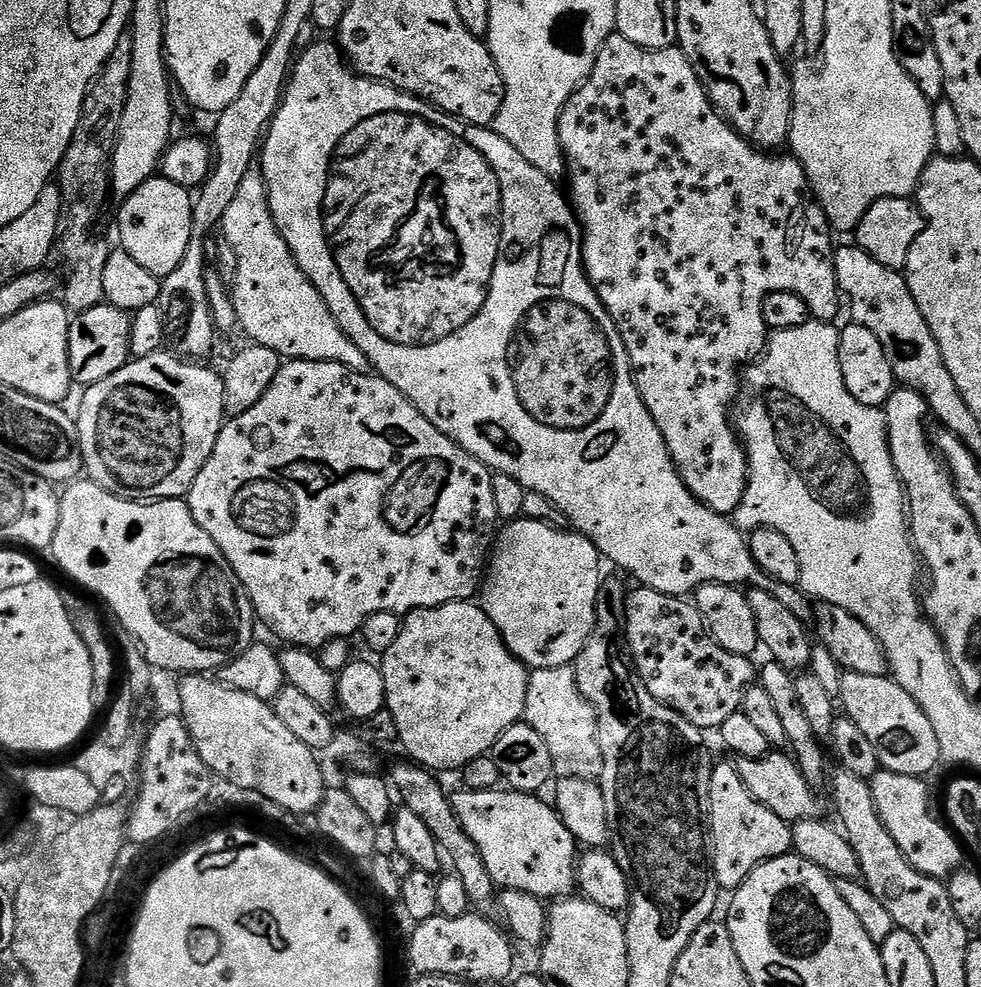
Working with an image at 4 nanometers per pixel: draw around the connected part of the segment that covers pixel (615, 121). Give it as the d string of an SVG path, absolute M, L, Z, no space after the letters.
M612 35L612 37L600 47L596 65L594 66L594 70L592 71L591 76L589 76L588 81L586 81L586 83L566 102L566 106L562 110L560 121L558 122L558 132L560 134L560 145L564 151L564 159L566 161L566 180L569 180L569 182L572 183L570 203L579 219L580 227L582 229L584 271L588 273L588 279L591 280L593 288L596 289L598 298L606 306L610 318L614 318L616 328L622 334L622 342L626 346L626 354L632 363L632 374L636 377L638 394L642 398L642 402L646 402L646 410L650 410L650 414L654 418L658 430L662 430L662 438L666 438L666 446L670 450L670 458L674 462L674 466L678 470L682 482L690 490L690 494L694 494L694 498L698 498L698 502L702 502L707 508L714 510L720 516L731 517L738 510L738 506L746 494L746 486L748 485L748 454L744 451L741 437L738 435L733 421L732 424L728 421L728 415L731 414L732 408L734 412L734 405L737 403L738 397L742 392L742 369L759 360L768 347L770 329L766 326L766 322L764 321L764 299L772 292L795 292L796 295L805 298L813 298L812 296L834 296L834 298L836 298L840 296L840 287L836 285L836 271L834 270L834 243L832 244L834 233L826 218L826 214L820 209L820 205L816 203L816 197L812 195L809 189L808 179L804 173L804 168L796 161L795 156L791 154L785 154L785 156L780 156L784 154L769 154L767 151L754 147L748 140L744 139L743 136L738 135L738 133L736 133L735 130L720 117L716 107L710 102L710 98L706 94L706 90L702 86L698 74L694 74L694 66L690 66L686 54L679 46L663 48L662 50L654 50L652 52L649 48L643 48L634 42L630 42L622 35Z

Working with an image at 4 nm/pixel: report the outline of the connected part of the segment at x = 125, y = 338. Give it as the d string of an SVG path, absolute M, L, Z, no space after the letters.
M102 303L94 310L79 313L73 319L68 331L68 357L72 379L77 385L97 384L110 374L122 370L130 362L132 356L132 320L133 313L123 312L110 303Z

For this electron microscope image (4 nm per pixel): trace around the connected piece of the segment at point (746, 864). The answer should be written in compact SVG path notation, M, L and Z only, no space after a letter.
M717 763L710 778L710 859L716 882L721 889L735 890L759 864L789 855L792 829L774 810L762 806L746 790L735 763Z

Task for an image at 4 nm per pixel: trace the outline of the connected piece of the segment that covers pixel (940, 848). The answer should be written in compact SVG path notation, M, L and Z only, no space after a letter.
M881 770L872 777L872 797L878 806L878 814L890 830L890 838L898 842L898 850L918 870L927 876L948 878L961 867L960 851L962 845L955 835L943 823L932 817L932 808L928 805L928 788L918 776L907 776L897 772Z

